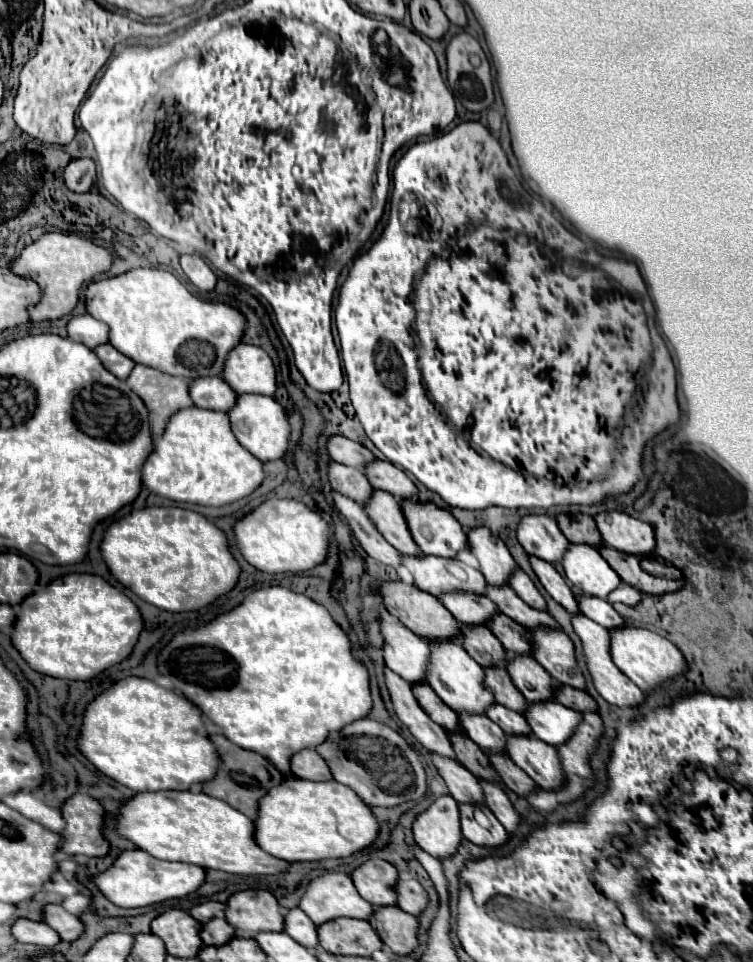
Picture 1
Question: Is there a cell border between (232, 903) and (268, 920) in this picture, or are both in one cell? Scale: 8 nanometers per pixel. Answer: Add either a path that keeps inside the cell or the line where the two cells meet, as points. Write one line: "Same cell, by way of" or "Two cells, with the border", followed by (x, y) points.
Same cell, by way of (269, 915)

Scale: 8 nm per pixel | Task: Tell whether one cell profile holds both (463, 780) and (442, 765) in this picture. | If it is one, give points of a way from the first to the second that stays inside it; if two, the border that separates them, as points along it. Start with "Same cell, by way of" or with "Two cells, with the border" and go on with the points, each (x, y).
Same cell, by way of (459, 781)

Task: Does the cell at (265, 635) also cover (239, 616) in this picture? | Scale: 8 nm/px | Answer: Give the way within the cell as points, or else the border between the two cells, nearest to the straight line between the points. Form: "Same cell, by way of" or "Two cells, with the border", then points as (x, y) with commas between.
Same cell, by way of (265, 626), (250, 618)

